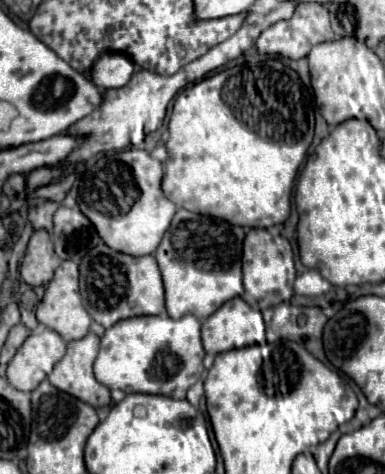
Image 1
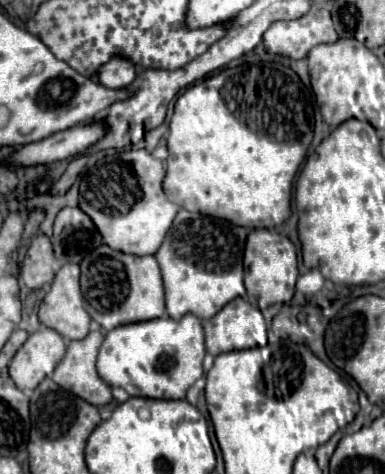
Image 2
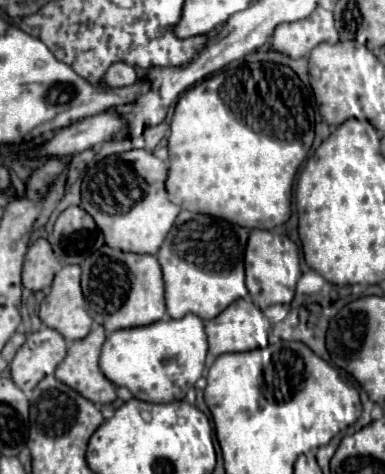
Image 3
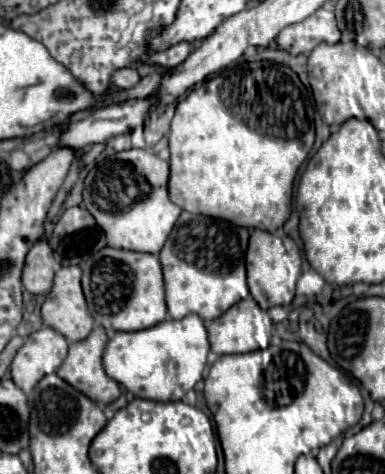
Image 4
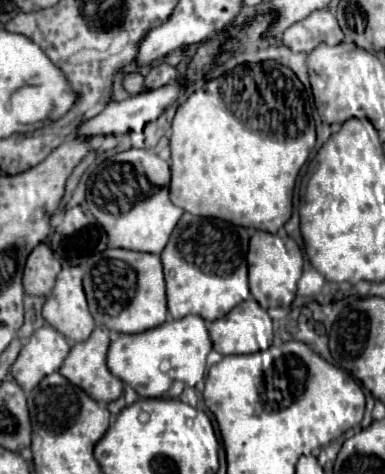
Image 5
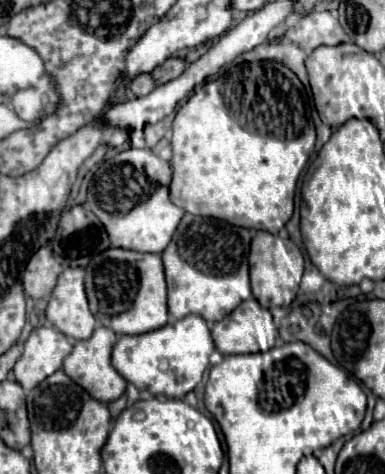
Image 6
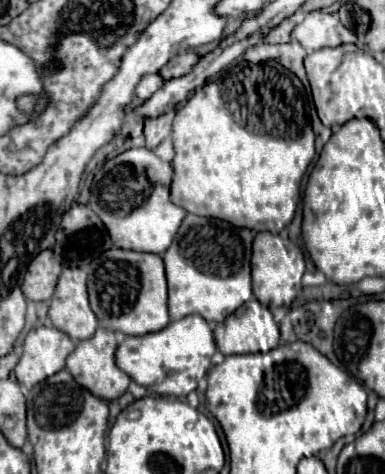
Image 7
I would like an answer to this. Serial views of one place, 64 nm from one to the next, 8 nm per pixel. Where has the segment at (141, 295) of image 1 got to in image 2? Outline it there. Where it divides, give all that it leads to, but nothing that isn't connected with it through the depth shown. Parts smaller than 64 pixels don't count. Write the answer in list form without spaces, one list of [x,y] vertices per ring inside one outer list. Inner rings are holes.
[[[102,244],[80,262],[80,268],[84,308],[102,328],[112,330],[120,324],[154,320],[166,314],[162,276],[154,256],[132,256]]]

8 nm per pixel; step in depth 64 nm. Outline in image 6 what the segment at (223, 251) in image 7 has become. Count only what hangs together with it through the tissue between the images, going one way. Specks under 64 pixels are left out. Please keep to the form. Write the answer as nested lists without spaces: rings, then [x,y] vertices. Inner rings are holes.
[[[186,214],[174,232],[172,242],[162,252],[168,282],[168,314],[184,318],[198,314],[208,322],[222,320],[240,302],[252,298],[248,278],[250,230],[224,220]]]

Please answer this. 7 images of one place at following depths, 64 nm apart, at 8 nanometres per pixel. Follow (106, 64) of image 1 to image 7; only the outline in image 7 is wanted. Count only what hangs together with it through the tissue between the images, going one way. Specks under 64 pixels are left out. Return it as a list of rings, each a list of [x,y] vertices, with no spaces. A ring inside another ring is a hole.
[[[150,74],[150,76],[144,76],[138,86],[136,86],[136,96],[140,100],[148,100],[158,88],[162,88],[164,84],[164,78],[160,74]]]

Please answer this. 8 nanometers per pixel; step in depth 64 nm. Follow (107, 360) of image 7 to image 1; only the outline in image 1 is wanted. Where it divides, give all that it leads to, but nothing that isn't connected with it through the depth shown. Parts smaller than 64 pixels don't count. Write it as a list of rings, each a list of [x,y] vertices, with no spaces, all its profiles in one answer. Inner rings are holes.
[[[88,332],[80,340],[68,342],[66,356],[56,364],[56,368],[48,376],[48,380],[56,388],[80,398],[82,402],[94,408],[110,404],[110,390],[96,380],[92,370],[98,348],[100,336],[96,336],[94,332]]]

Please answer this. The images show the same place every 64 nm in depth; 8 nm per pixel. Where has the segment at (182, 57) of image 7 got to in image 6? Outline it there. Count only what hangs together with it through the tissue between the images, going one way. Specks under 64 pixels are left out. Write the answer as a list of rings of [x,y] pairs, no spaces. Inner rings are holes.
[[[168,58],[162,66],[158,66],[152,76],[156,80],[156,84],[164,84],[168,80],[178,78],[182,72],[186,70],[186,60],[184,58]]]

